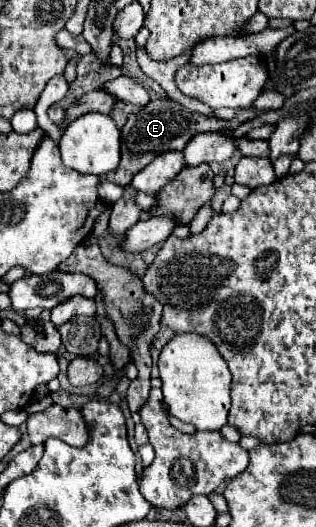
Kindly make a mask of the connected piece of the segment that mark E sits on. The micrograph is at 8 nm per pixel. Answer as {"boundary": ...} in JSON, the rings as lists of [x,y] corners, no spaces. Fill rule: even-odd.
{"boundary":[[[170,98],[152,100],[144,108],[140,108],[136,114],[128,116],[126,126],[122,128],[122,160],[120,160],[116,170],[106,174],[106,180],[114,182],[114,184],[120,184],[120,186],[128,186],[130,180],[134,178],[134,174],[138,174],[144,166],[148,166],[158,154],[168,152],[168,150],[182,150],[182,146],[186,146],[186,142],[194,134],[204,132],[204,130],[206,132],[218,132],[224,126],[238,128],[242,122],[252,120],[256,116],[260,116],[260,114],[254,112],[252,108],[246,108],[246,110],[238,110],[236,118],[232,122],[228,122],[228,120],[218,120],[218,118],[208,118],[208,116],[202,116],[202,114],[194,114],[194,112],[186,110],[184,106],[172,102]]]}

